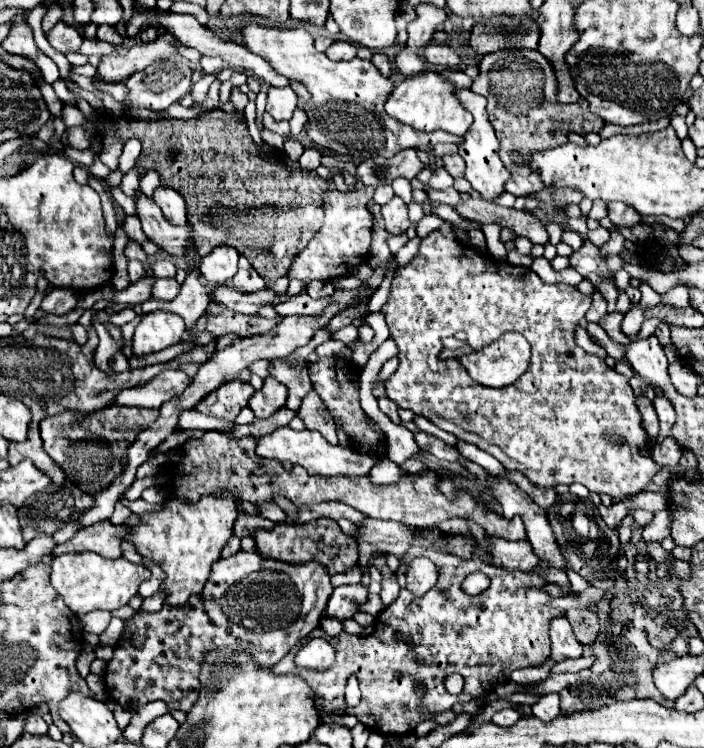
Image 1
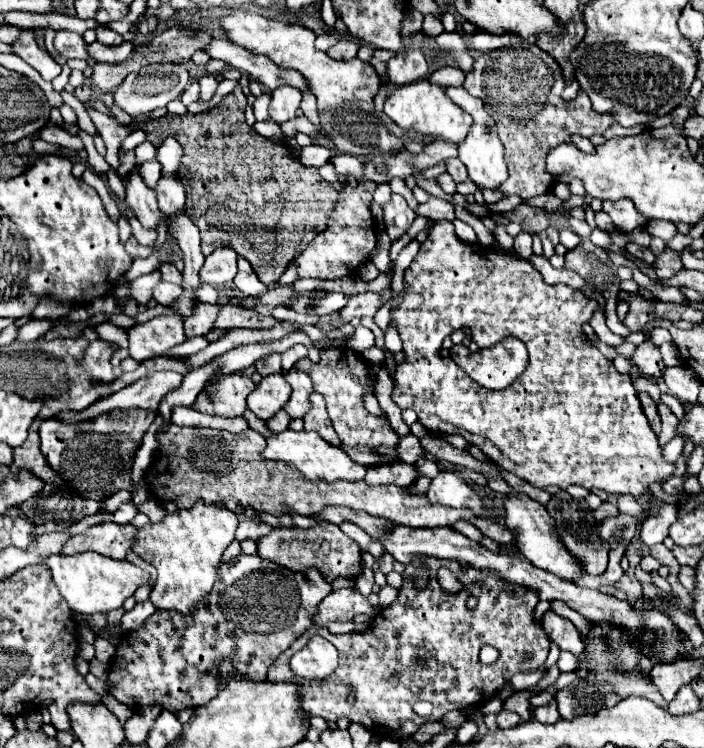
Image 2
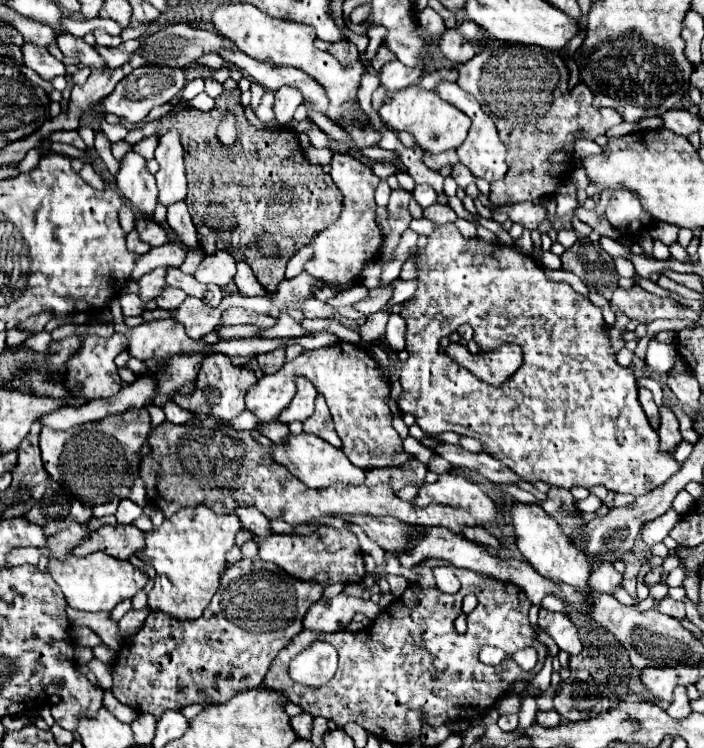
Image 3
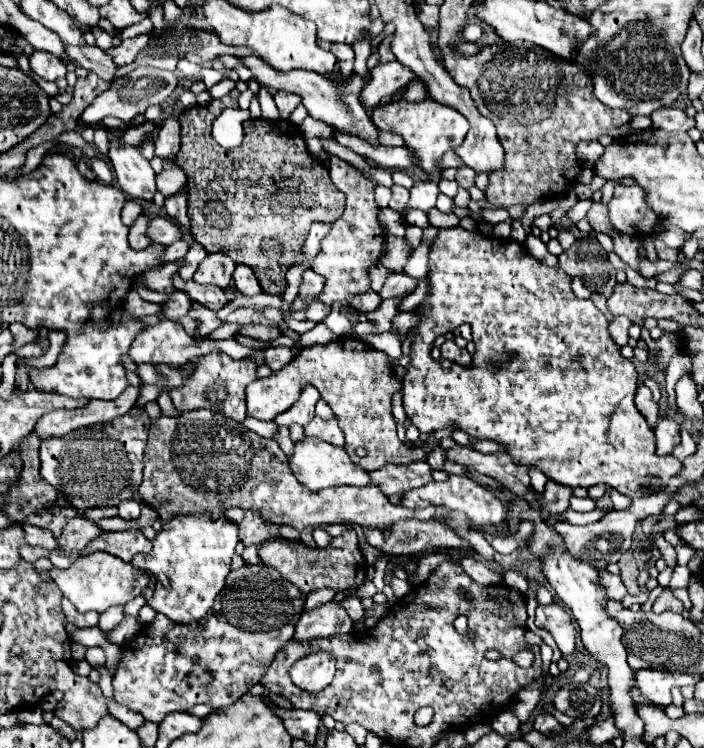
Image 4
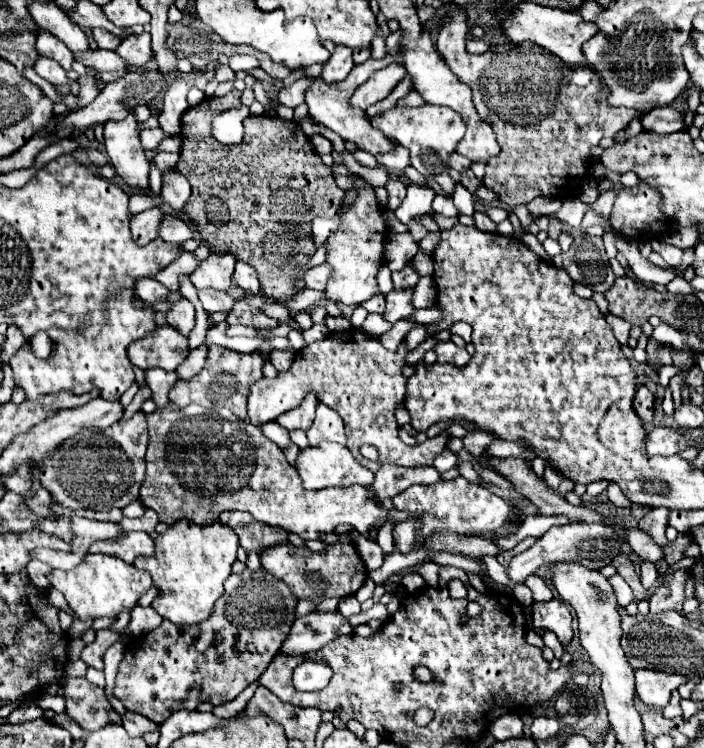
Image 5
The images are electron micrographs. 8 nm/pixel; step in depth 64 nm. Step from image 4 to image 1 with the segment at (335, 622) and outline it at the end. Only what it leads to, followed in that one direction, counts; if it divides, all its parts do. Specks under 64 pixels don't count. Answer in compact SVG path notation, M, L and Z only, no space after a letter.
M362 584L340 586L334 590L332 598L326 604L326 616L338 618L338 620L348 620L356 612L360 612L366 598L368 598L368 590Z

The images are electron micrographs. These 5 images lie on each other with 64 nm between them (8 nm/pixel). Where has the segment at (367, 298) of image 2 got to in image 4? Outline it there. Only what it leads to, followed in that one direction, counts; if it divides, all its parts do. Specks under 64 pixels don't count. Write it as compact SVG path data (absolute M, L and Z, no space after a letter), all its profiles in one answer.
M396 272L396 274L390 274L388 276L384 288L378 294L386 300L386 298L392 298L392 296L410 294L414 288L416 288L416 278L404 274L404 272Z

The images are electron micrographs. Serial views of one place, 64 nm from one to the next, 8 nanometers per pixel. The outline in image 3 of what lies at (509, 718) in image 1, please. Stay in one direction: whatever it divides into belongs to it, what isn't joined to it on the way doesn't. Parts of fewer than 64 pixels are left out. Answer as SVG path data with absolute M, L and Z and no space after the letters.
M502 714L502 716L498 718L498 726L500 726L500 730L504 730L504 732L512 732L512 730L516 730L516 726L518 726L518 716L516 716L516 714Z

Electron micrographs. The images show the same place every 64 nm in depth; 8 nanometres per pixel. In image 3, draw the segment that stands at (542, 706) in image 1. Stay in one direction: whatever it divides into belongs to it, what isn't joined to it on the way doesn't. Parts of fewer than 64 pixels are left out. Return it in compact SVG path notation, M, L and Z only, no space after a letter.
M550 710L550 712L538 712L536 714L536 724L544 726L544 728L554 728L562 722L562 718L558 716L556 710Z

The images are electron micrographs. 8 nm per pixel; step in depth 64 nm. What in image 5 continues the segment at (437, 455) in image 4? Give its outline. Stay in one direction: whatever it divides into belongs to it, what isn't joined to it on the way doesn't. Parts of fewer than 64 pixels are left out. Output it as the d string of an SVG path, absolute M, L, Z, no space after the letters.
M448 448L434 460L434 468L440 470L440 472L446 472L446 470L454 468L456 464L458 464L458 458L456 458L456 454L454 454L452 450L448 450Z

